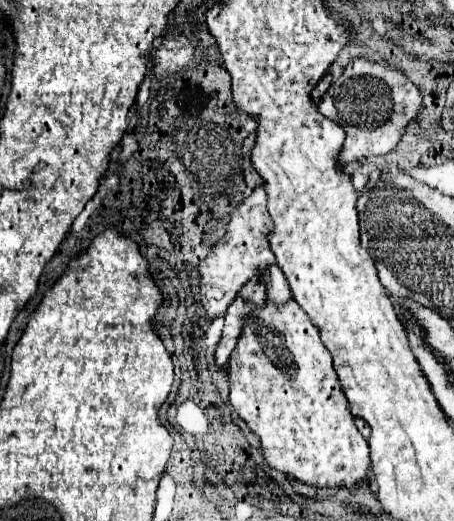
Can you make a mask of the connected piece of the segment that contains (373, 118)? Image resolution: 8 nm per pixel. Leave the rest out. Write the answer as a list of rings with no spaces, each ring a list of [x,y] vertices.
[[[364,57],[352,59],[344,73],[322,95],[318,105],[324,117],[340,123],[346,131],[346,139],[336,161],[340,165],[348,165],[362,157],[386,155],[388,151],[392,151],[404,127],[416,117],[420,101],[420,91],[392,65],[372,63]]]

